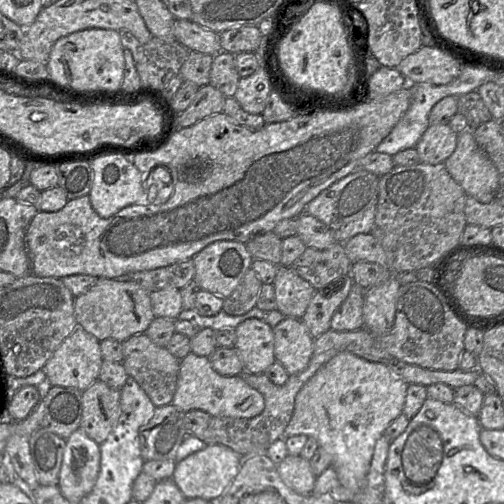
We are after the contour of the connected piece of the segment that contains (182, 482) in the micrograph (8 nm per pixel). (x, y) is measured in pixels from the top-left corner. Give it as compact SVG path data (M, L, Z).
M209 444L202 450L176 462L171 479L186 499L201 498L208 501L217 501L239 472L243 460L244 458L227 446Z

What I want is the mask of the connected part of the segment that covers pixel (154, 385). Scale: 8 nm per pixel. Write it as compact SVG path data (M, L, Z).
M145 333L130 337L122 343L122 364L128 374L148 395L156 407L172 403L178 381L180 360L166 347L155 344Z

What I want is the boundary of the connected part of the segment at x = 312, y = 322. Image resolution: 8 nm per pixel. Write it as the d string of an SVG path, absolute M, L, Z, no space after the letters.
M350 276L339 281L343 281L343 287L334 295L328 291L316 291L301 319L314 339L330 330L332 316L345 301L354 285Z

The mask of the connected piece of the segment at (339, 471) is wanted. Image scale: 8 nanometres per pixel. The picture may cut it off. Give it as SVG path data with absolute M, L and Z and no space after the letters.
M340 352L324 364L297 393L294 413L282 438L296 435L314 438L319 447L331 456L331 466L340 484L352 495L358 495L367 486L367 474L376 442L403 413L408 385L384 364L370 362L350 352Z

